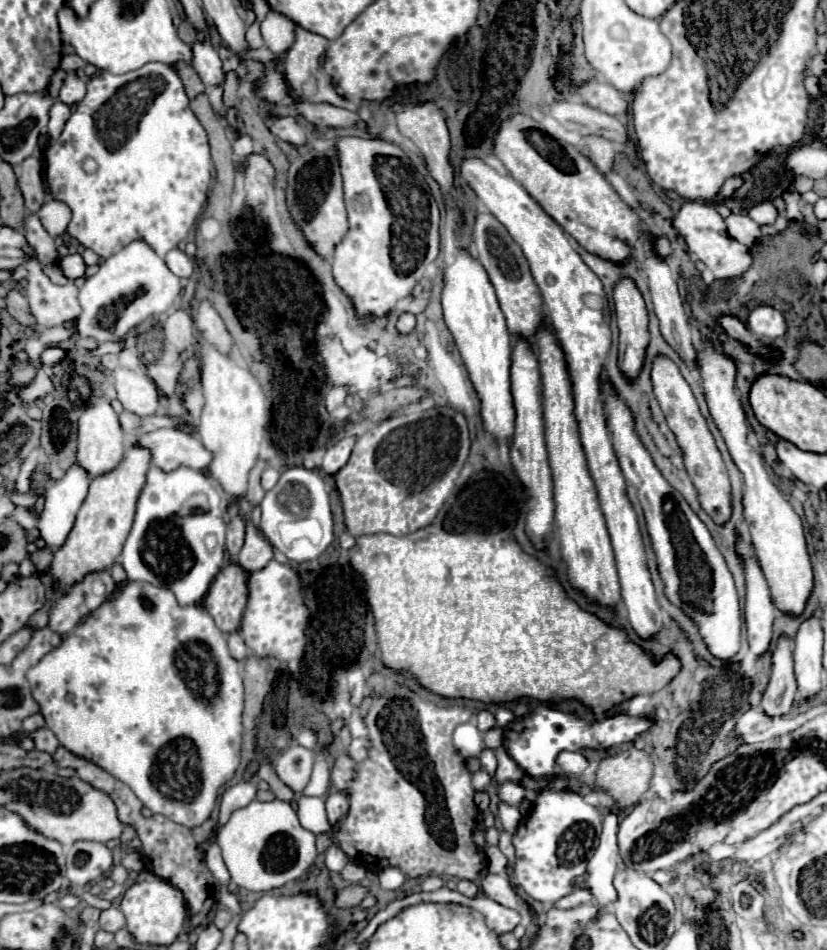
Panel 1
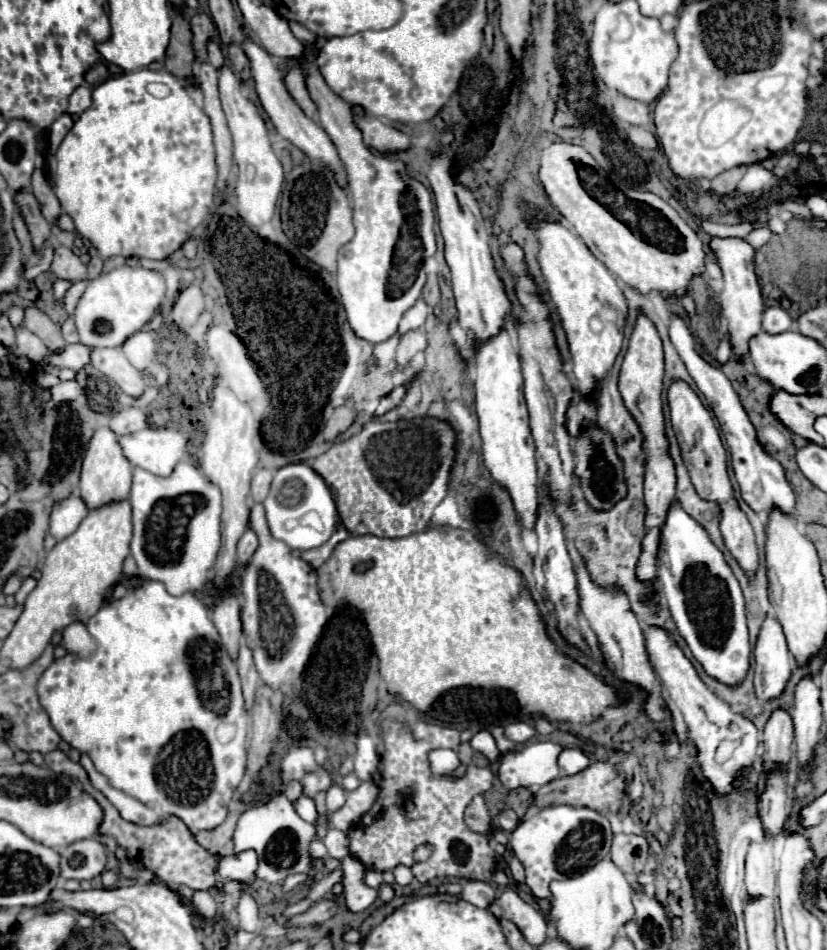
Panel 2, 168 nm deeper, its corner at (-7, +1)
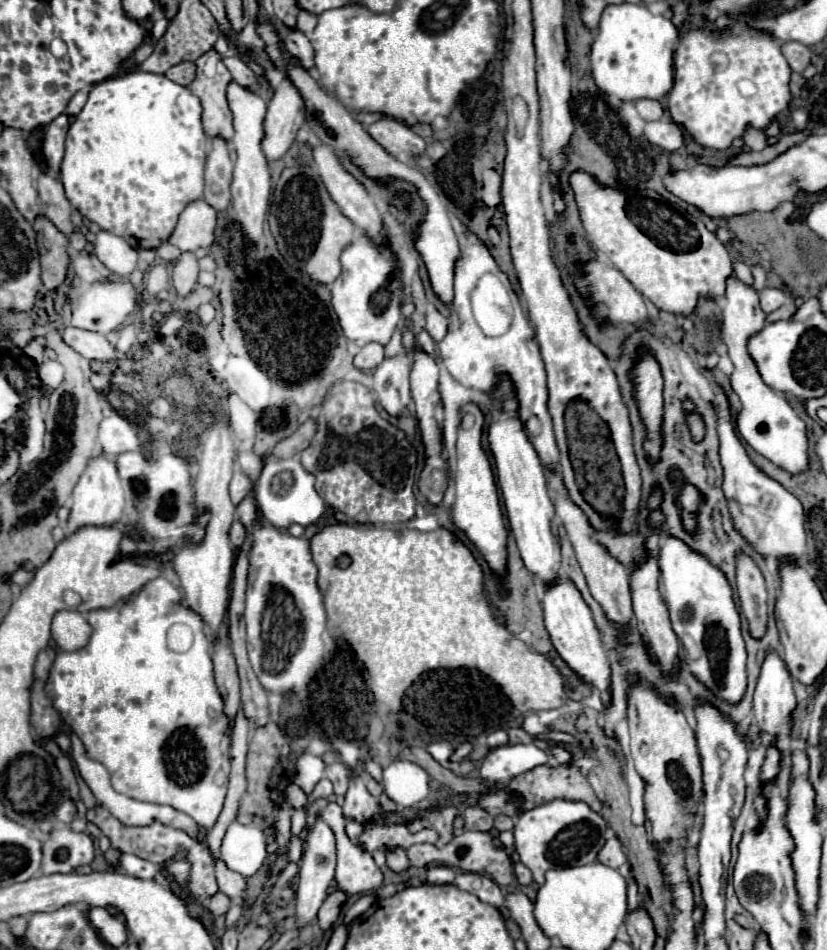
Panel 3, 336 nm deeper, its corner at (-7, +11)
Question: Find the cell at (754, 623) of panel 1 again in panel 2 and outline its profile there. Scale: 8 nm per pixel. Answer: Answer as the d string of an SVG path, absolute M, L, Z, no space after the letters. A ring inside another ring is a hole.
M766 616L766 620L762 622L754 648L754 658L756 658L756 676L754 676L756 696L760 700L780 696L790 678L794 658L788 650L786 636L776 616Z

